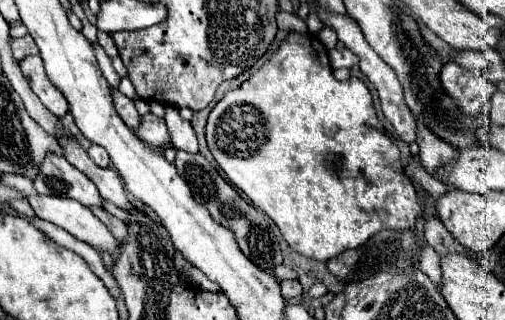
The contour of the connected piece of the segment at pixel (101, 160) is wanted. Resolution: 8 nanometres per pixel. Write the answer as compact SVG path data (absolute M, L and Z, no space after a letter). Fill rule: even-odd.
M91 145L91 147L87 149L87 153L89 153L89 157L91 157L99 167L109 167L109 165L111 165L111 159L109 159L107 151L105 151L101 145Z

